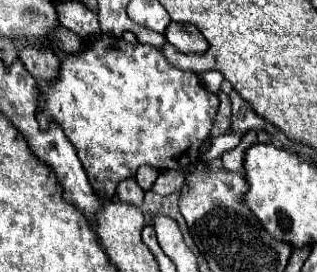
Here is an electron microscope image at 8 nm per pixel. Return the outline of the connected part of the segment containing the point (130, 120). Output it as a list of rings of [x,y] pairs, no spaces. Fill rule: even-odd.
[[[106,34],[96,42],[90,42],[86,52],[62,60],[60,76],[40,88],[40,100],[40,126],[46,128],[50,120],[62,126],[66,138],[78,150],[78,158],[94,192],[100,196],[112,196],[118,182],[132,178],[142,164],[150,164],[158,170],[184,170],[198,162],[198,152],[204,140],[210,136],[220,104],[218,96],[204,88],[198,74],[172,66],[158,48],[150,44],[132,46],[122,38]]]

